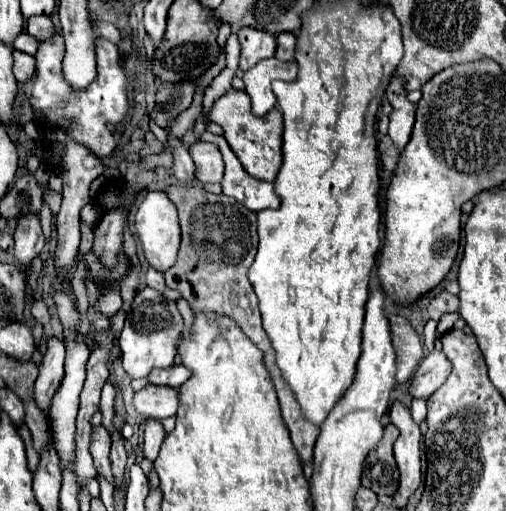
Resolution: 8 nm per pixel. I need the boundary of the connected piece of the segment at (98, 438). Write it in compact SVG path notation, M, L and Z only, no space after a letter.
M103 425L93 427L91 447L89 447L91 457L93 457L93 465L95 465L99 475L103 475L107 481L113 483L113 473L111 473L111 467L109 467L109 449L111 449L109 431Z

